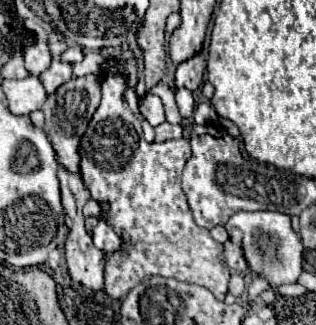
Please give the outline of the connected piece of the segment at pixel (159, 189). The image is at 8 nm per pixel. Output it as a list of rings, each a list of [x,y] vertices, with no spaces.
[[[107,71],[101,79],[101,105],[95,111],[89,129],[81,139],[81,179],[89,187],[91,197],[107,207],[105,221],[121,237],[121,249],[105,257],[105,293],[111,299],[123,299],[137,283],[151,275],[175,277],[177,281],[197,283],[207,287],[219,301],[227,295],[227,275],[229,267],[223,265],[223,245],[217,243],[211,233],[199,227],[189,211],[185,193],[181,189],[181,171],[191,157],[191,147],[187,139],[177,139],[169,143],[147,143],[143,139],[141,123],[123,99],[127,89],[127,79],[121,73]]]

